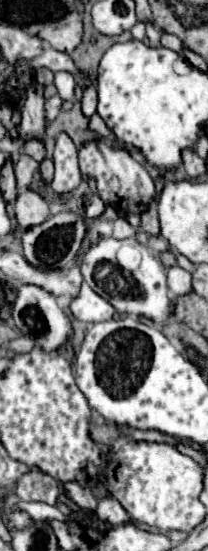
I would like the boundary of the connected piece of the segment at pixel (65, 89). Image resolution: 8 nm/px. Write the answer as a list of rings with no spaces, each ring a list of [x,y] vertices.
[[[60,71],[54,75],[54,85],[58,89],[58,95],[62,97],[62,101],[72,101],[74,99],[74,93],[76,93],[76,79],[66,73],[66,71]]]

